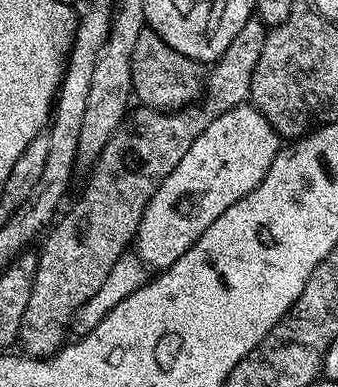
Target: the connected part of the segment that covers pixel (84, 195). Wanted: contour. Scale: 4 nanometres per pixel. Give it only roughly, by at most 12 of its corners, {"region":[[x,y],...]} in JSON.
{"region":[[248,20],[196,106],[137,106],[39,248],[19,344],[44,358],[134,243],[155,190],[249,100]]}

